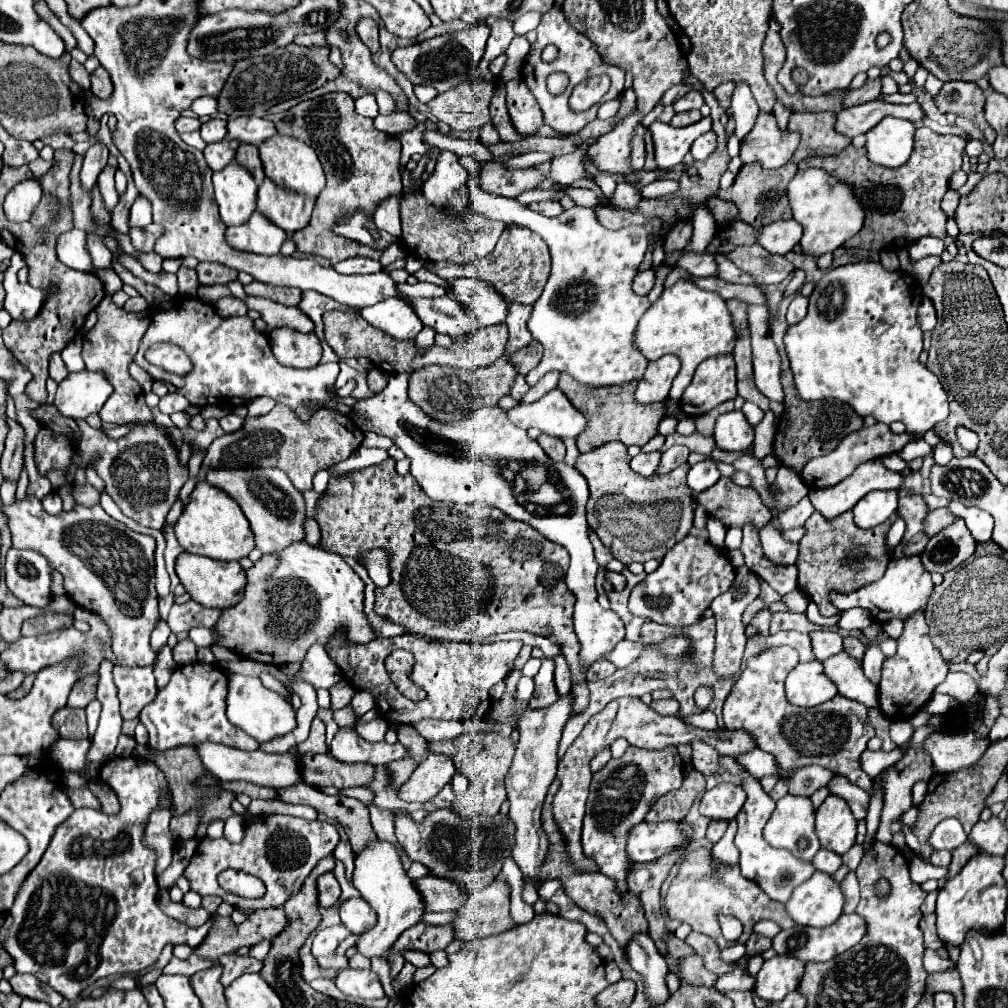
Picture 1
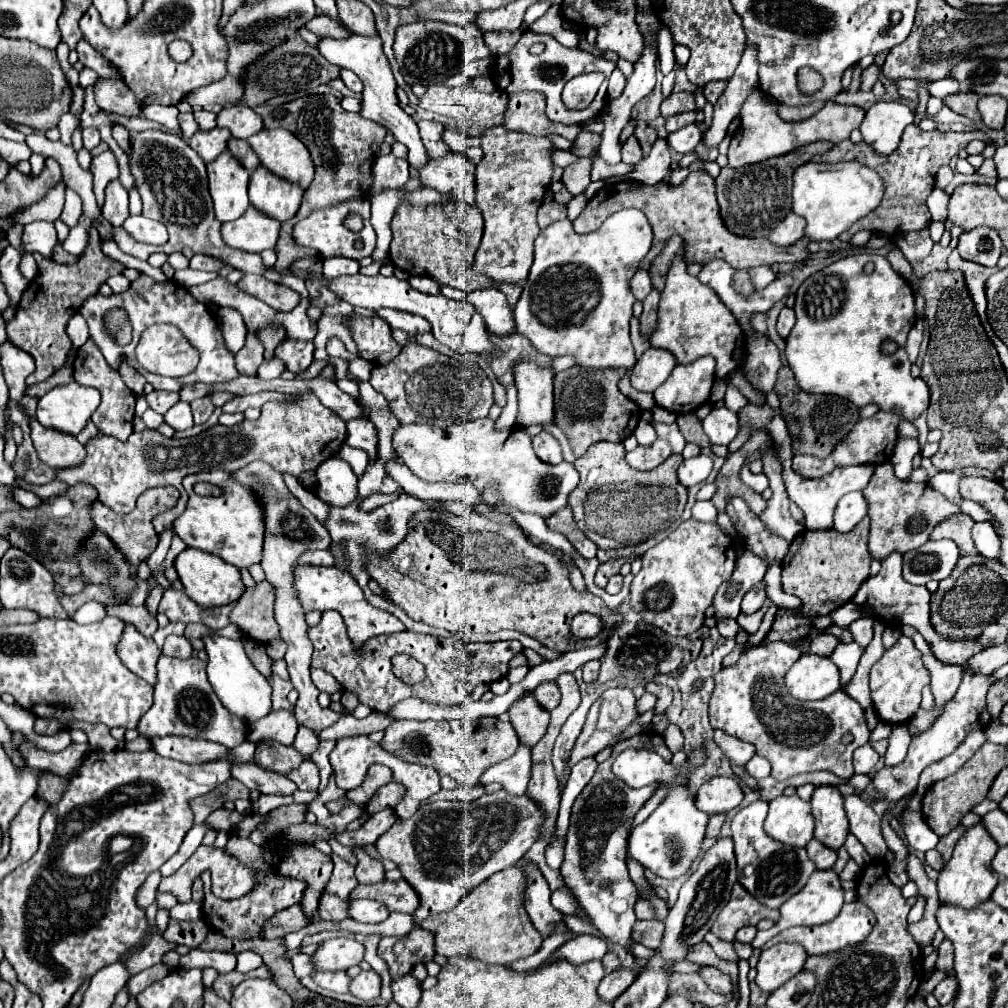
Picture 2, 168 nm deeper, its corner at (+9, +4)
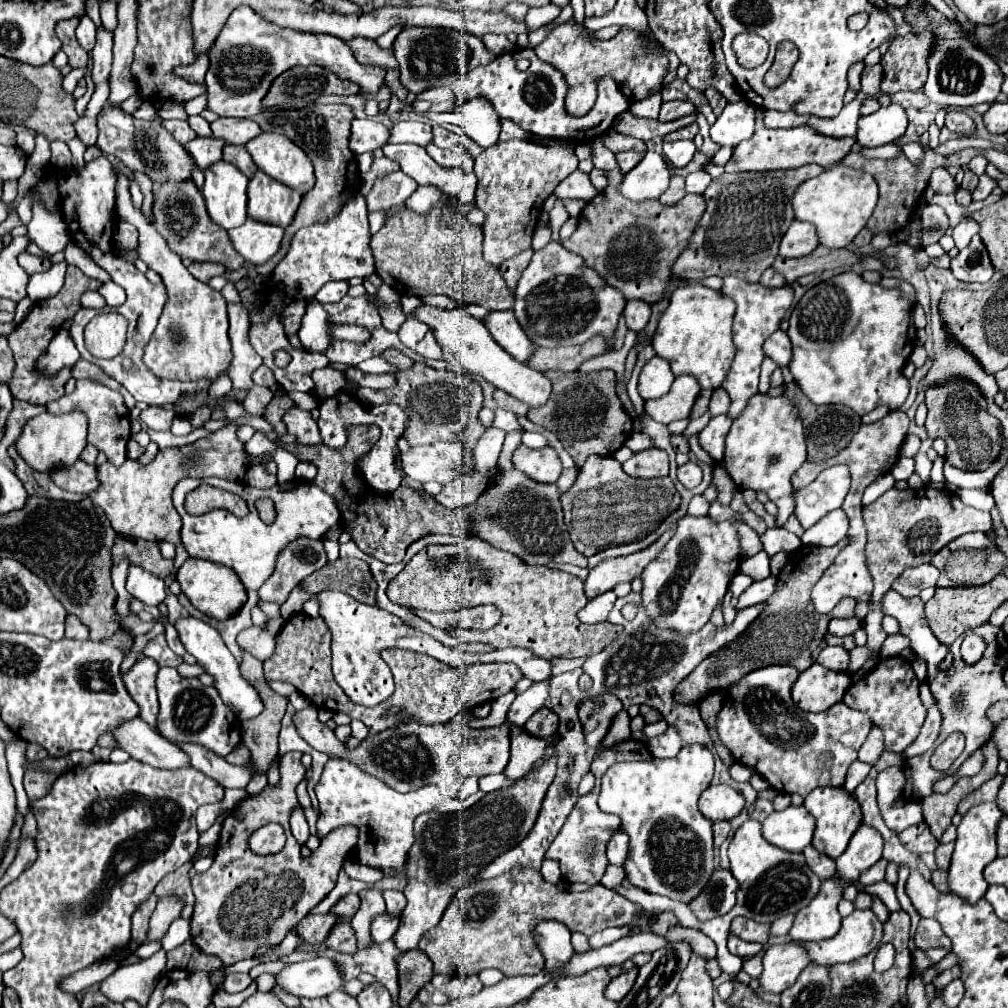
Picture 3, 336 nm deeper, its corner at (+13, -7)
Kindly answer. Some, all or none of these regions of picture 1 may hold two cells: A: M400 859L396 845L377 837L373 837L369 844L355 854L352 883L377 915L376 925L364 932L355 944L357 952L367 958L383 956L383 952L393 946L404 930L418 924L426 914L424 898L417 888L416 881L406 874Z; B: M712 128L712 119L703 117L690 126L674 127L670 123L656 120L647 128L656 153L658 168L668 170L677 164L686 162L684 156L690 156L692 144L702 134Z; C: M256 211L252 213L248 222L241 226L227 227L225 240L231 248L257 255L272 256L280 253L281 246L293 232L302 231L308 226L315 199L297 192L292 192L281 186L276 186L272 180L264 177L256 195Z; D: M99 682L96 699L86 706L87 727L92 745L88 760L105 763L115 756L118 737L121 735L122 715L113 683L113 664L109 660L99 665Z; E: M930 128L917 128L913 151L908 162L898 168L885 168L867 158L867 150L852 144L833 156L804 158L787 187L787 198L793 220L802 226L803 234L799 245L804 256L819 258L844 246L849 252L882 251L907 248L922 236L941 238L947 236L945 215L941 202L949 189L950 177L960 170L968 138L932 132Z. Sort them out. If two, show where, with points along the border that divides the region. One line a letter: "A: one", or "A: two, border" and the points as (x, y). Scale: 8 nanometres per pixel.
A: one
B: one
C: two, border (256, 211), (259, 211), (290, 235)
D: two, border (96, 699), (100, 702), (100, 713), (95, 732), (90, 738)
E: two, border (799, 170), (818, 167), (827, 171), (852, 189), (864, 209), (862, 227), (843, 245)

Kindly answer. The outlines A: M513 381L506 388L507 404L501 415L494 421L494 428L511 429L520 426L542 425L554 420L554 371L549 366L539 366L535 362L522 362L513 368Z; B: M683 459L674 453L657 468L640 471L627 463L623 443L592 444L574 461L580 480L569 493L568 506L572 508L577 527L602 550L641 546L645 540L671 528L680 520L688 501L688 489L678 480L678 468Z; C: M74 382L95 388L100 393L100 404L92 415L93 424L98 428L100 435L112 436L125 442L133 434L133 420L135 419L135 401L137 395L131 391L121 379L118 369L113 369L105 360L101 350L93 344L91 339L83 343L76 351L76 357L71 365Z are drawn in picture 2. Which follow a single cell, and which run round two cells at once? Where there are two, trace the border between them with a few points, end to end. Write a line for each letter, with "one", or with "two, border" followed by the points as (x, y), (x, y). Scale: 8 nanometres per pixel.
A: two, border (514, 383), (517, 390), (517, 412), (515, 419), (517, 425)
B: one
C: one

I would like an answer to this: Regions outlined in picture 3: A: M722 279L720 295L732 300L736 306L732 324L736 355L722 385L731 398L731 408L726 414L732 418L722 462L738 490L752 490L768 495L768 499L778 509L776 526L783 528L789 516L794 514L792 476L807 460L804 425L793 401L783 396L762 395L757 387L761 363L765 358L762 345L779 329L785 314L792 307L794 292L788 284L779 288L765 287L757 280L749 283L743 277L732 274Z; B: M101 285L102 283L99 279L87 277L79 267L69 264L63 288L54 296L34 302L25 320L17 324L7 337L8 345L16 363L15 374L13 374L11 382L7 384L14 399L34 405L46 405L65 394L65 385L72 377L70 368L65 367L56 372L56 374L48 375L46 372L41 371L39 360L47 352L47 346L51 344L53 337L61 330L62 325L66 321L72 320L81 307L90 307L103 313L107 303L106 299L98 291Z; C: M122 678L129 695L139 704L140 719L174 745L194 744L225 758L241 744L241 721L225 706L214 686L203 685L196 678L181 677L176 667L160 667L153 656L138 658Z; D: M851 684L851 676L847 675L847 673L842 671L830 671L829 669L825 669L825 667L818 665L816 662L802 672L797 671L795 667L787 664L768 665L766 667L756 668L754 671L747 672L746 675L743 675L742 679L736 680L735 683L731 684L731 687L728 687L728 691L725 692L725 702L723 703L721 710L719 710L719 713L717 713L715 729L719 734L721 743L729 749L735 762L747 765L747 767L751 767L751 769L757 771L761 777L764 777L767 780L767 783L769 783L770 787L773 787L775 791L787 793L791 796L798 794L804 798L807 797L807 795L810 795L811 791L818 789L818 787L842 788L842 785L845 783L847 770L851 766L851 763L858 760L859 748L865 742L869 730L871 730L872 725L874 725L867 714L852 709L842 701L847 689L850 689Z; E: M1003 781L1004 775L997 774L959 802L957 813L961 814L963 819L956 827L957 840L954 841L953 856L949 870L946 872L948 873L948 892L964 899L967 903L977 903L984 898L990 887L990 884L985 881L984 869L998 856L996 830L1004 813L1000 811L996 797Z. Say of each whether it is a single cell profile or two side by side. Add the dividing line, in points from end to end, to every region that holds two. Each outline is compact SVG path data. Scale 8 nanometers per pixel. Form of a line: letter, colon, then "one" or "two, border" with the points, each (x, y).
A: two, border (757, 392), (748, 399), (742, 410), (732, 418)
B: two, border (97, 290), (87, 290), (80, 297), (80, 304), (82, 306)
C: two, border (160, 667), (155, 678), (158, 703), (155, 716), (156, 727)
D: two, border (799, 671), (792, 683), (790, 696), (803, 710), (819, 712), (839, 700), (841, 701)
E: two, border (995, 801), (991, 800), (975, 804), (964, 816)

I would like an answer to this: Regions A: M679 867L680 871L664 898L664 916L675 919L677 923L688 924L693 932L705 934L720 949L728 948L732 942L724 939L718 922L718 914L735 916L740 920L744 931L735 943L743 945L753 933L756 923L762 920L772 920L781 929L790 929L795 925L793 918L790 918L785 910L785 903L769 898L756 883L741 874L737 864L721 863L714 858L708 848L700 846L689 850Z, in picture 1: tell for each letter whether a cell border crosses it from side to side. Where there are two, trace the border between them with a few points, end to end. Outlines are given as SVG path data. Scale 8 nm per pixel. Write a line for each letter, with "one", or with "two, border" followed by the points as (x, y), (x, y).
A: one

